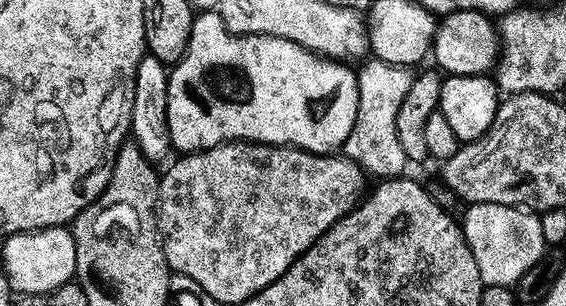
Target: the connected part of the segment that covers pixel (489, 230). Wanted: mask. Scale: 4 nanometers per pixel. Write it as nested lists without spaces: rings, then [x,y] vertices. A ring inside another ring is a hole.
[[[488,200],[478,201],[476,204],[466,207],[465,218],[461,220],[462,232],[467,238],[467,244],[478,263],[482,285],[507,285],[512,287],[525,275],[528,275],[531,266],[535,266],[547,251],[547,243],[544,240],[543,228],[540,217],[528,209],[518,206],[503,206],[498,202]]]

